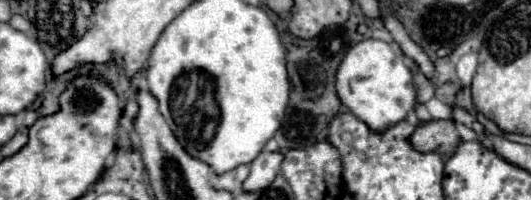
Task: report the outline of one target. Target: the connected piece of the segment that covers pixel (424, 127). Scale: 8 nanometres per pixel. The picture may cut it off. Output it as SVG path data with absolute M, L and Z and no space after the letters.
M431 120L419 124L411 136L411 144L419 152L437 152L451 156L459 146L459 134L453 120Z

